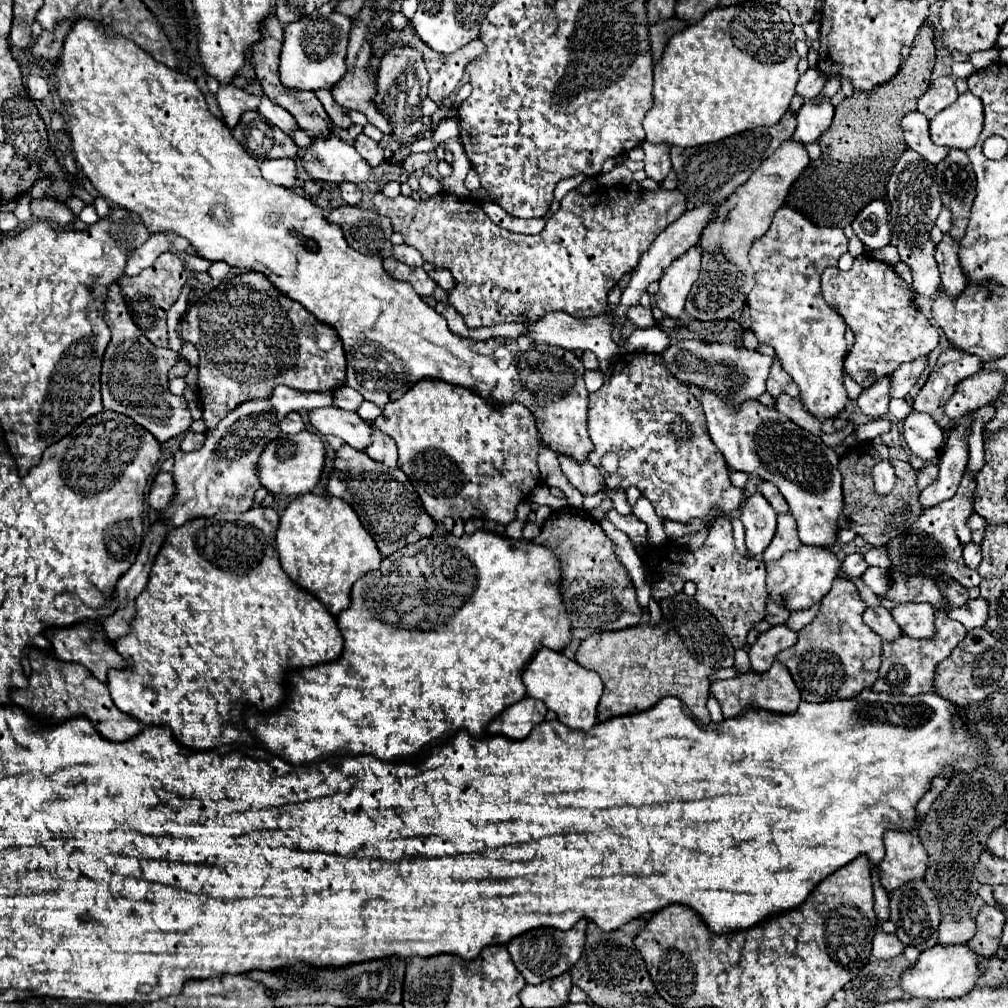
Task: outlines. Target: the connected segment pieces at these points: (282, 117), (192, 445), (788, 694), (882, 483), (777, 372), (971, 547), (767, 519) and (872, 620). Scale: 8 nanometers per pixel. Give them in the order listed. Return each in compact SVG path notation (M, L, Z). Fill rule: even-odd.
M250 86L250 88L246 88L246 92L250 92L250 94L262 94L262 104L260 104L258 112L260 112L262 116L266 116L274 126L284 128L288 136L292 136L294 130L298 130L298 124L296 124L296 120L288 114L288 110L280 108L280 106L274 104L272 100L268 100L268 98L264 96L264 92L260 90L260 86Z
M188 430L184 440L182 440L182 444L180 444L180 450L182 452L192 452L192 450L200 448L204 444L204 438L206 438L206 434L198 434L194 430Z
M774 660L772 668L766 672L742 672L730 680L716 680L710 686L712 696L718 700L724 718L732 718L736 714L740 714L746 706L760 706L764 710L770 712L778 712L778 714L792 714L796 712L798 704L800 704L800 690L798 686L792 682L792 676L788 674L788 668Z
M882 460L872 468L872 478L874 478L874 490L880 498L888 496L896 484L896 474L888 460Z
M774 360L774 364L772 364L772 372L770 372L770 378L768 378L768 392L772 394L772 398L776 400L780 394L784 394L784 388L786 388L786 384L790 384L792 382L792 378L788 378L788 374L782 370L782 366L780 366L780 362L778 360Z
M968 544L964 546L964 562L968 568L976 570L978 564L980 564L980 558L982 558L982 550L978 544Z
M762 494L746 498L740 516L746 530L746 546L752 554L762 554L776 532L776 512Z
M876 606L876 608L866 608L864 610L864 622L876 632L880 634L884 640L894 640L902 634L902 630L898 628L898 624L894 622L894 618L890 616L890 612L884 606Z

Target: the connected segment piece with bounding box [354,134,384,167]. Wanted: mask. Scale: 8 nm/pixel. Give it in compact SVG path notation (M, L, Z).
M360 134L356 138L356 150L360 152L360 156L366 160L371 167L379 165L379 156L384 153L384 149L370 138L366 138L364 134Z

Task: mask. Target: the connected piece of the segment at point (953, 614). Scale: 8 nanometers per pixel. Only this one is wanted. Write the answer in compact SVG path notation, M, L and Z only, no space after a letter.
M984 598L970 600L964 606L958 606L956 610L948 610L948 618L962 622L968 630L980 628L986 624L988 618L988 602Z

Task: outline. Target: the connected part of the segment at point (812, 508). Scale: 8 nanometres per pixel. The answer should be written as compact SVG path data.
M702 390L700 404L706 414L706 428L716 448L726 458L732 470L760 476L782 492L790 506L790 514L798 522L802 544L832 546L836 542L836 520L844 506L840 472L834 448L828 448L820 436L804 432L792 420L778 414L776 408L764 406L758 400L732 406L728 396L714 390Z

